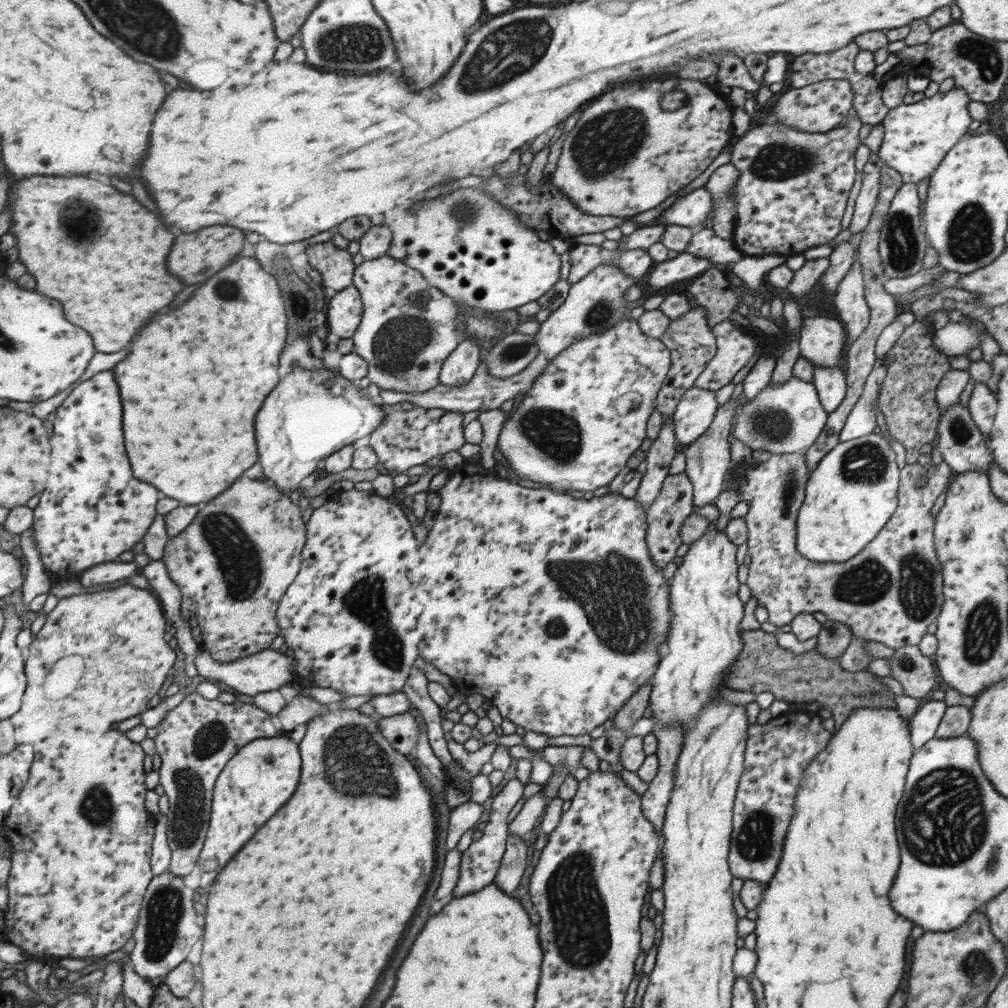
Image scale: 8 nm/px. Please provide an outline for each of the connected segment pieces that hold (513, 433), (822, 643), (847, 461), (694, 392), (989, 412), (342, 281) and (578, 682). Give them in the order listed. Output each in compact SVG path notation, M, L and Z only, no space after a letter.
M630 316L620 322L620 324L612 326L612 330L587 336L577 340L576 344L572 344L571 347L565 348L564 352L560 352L560 355L552 360L546 370L538 375L531 390L527 392L527 395L522 400L515 404L512 414L504 422L497 440L497 447L508 461L508 464L510 464L511 475L532 480L532 482L540 482L540 484L550 486L554 490L582 490L582 492L587 494L588 490L596 490L600 486L608 485L618 472L625 468L630 455L639 449L642 440L646 438L648 419L650 419L652 411L657 408L657 394L663 385L664 379L667 377L670 367L670 350L666 348L661 339L647 337L640 330L637 322L632 320Z
M828 619L823 624L822 630L817 634L815 649L827 658L839 658L853 639L851 630L844 623Z
M866 434L854 440L839 442L810 472L805 486L805 499L797 516L797 551L812 562L840 563L854 558L884 528L897 507L899 489L896 455L888 441L879 434Z
M697 386L690 387L680 399L674 411L674 434L678 444L690 444L697 441L707 432L718 402L714 391L704 390Z
M973 380L974 389L968 400L969 413L984 437L989 438L996 414L996 395L983 382Z
M329 240L310 245L305 253L309 266L321 274L324 288L332 288L340 292L353 285L356 265L349 251L336 247L332 240Z
M465 461L448 471L449 480L438 491L440 499L437 507L435 507L435 523L428 531L426 540L420 543L420 548L416 548L416 564L412 564L412 572L408 572L408 576L412 576L412 584L416 584L416 616L420 616L418 618L418 632L424 632L424 640L420 640L419 663L433 664L442 674L446 674L446 676L451 678L457 690L464 696L468 697L472 693L482 694L487 701L498 707L502 718L510 720L510 722L520 726L520 728L524 728L526 731L540 732L540 734L547 734L548 736L590 734L598 725L604 724L611 714L618 712L619 708L630 698L630 695L654 676L665 649L666 639L668 638L671 623L671 608L669 605L671 582L664 580L662 575L663 568L657 568L656 563L652 561L652 556L649 555L647 540L645 539L648 530L646 510L641 507L638 500L623 497L620 492L609 492L601 497L590 496L578 499L568 495L568 493L552 492L552 489L524 487L512 480L500 479L495 475L494 469L486 469L478 462Z

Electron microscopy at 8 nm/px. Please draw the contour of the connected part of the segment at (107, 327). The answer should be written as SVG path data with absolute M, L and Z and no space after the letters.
M6 170L4 173L8 176L8 193L11 196L11 209L9 210L11 212L11 225L7 232L16 236L17 244L15 246L18 247L17 260L24 262L26 272L30 272L34 276L34 280L36 280L36 292L62 302L66 320L72 322L72 324L76 324L76 326L80 326L80 328L84 328L90 334L96 353L112 354L118 352L118 350L122 350L122 348L126 348L128 342L132 340L132 336L138 332L138 328L144 326L144 322L154 312L158 312L160 308L164 308L166 304L170 304L172 302L172 296L182 290L182 284L164 270L166 256L168 256L170 246L172 246L172 242L176 238L174 232L168 232L164 228L164 224L156 218L156 214L148 212L132 196L124 196L116 188L106 186L106 184L92 180L84 175L72 175L71 177L34 175L26 179L16 180L10 171Z

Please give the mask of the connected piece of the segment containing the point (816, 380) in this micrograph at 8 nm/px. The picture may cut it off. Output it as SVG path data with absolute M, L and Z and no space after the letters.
M814 366L813 383L826 412L836 410L844 400L847 384L843 368Z

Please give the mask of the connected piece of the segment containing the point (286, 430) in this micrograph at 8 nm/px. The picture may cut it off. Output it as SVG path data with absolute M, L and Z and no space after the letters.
M294 364L292 372L280 380L274 392L266 398L264 406L256 416L256 442L258 442L258 462L261 464L264 480L283 494L301 490L300 482L316 470L316 464L334 454L346 445L352 445L359 438L370 436L384 424L386 414L379 403L368 397L352 380L344 378L336 369L321 366L316 370L302 368Z

